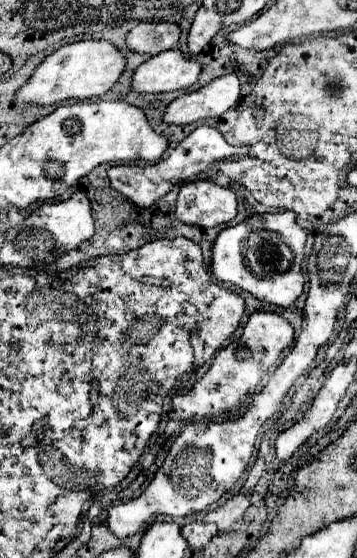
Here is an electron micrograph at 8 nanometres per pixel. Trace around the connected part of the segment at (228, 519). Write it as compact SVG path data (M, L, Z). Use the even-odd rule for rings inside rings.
M239 494L235 498L227 500L223 506L219 506L215 512L207 514L207 520L215 522L217 528L219 528L219 532L225 532L231 524L235 524L243 516L243 512L247 510L247 506L249 506L249 498L243 496L243 494Z

